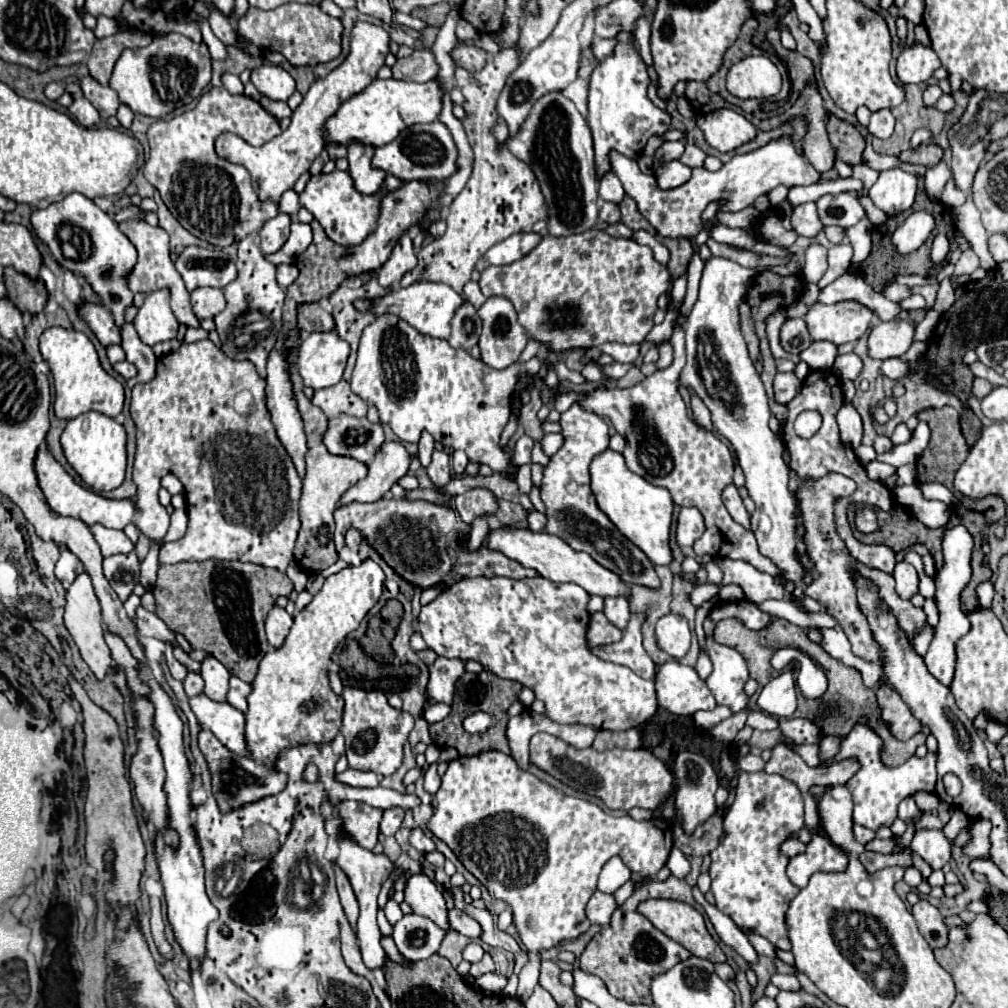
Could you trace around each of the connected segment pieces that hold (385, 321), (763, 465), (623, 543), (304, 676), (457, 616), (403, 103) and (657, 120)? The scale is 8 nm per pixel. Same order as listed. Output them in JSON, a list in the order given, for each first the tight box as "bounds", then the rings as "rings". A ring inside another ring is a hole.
[{"bounds":[352,315,542,471],"rings":[[[378,315],[360,337],[358,361],[352,373],[352,391],[364,401],[376,405],[380,413],[380,423],[388,423],[392,431],[402,441],[418,443],[420,433],[428,431],[436,441],[450,449],[462,449],[470,461],[486,463],[492,471],[510,471],[510,459],[502,451],[500,435],[510,419],[510,399],[516,389],[516,383],[522,375],[538,373],[542,363],[534,357],[528,363],[514,363],[502,371],[488,367],[480,359],[474,359],[468,351],[454,349],[448,341],[430,339],[418,333],[414,327],[404,323],[396,315]]]},{"bounds":[680,257,802,597],"rings":[[[710,257],[704,263],[704,271],[702,271],[702,279],[700,279],[700,293],[698,293],[698,301],[692,307],[686,323],[684,323],[684,331],[686,331],[686,357],[688,363],[680,373],[680,385],[684,385],[688,391],[694,391],[704,405],[710,409],[712,413],[712,423],[714,429],[726,437],[732,447],[736,449],[736,457],[738,463],[744,471],[746,477],[746,489],[752,497],[752,501],[756,503],[756,511],[752,513],[752,533],[758,539],[758,547],[762,551],[762,555],[770,557],[774,563],[778,563],[778,567],[782,567],[786,571],[786,579],[796,583],[796,597],[802,597],[802,565],[798,563],[798,559],[794,559],[794,551],[798,547],[796,539],[794,539],[794,527],[796,527],[796,517],[794,517],[794,497],[790,495],[786,483],[788,483],[788,467],[782,459],[782,441],[778,435],[774,435],[768,427],[768,419],[770,419],[770,407],[768,407],[768,397],[764,391],[764,385],[760,381],[760,375],[756,373],[750,357],[748,357],[748,349],[746,343],[742,339],[740,327],[738,327],[738,303],[742,303],[742,299],[746,297],[746,291],[750,287],[750,279],[754,277],[754,269],[746,269],[740,267],[738,263],[724,259],[724,257]]]},{"bounds":[540,403,660,587],"rings":[[[574,403],[568,411],[562,413],[560,419],[562,433],[566,437],[564,445],[550,457],[546,465],[544,479],[540,485],[540,497],[546,505],[546,527],[544,531],[550,535],[560,537],[566,541],[574,551],[590,553],[594,561],[602,567],[614,571],[630,585],[646,585],[646,587],[660,587],[660,579],[654,571],[650,559],[630,541],[626,539],[616,525],[600,511],[596,505],[594,493],[590,489],[590,463],[596,455],[608,449],[608,425],[602,417],[592,411],[586,411],[580,403]]]},{"bounds":[246,561,384,761],"rings":[[[364,561],[360,567],[346,567],[340,573],[326,579],[322,591],[314,595],[312,603],[294,615],[294,625],[284,641],[284,645],[272,653],[266,653],[258,675],[252,683],[252,693],[248,697],[248,713],[246,713],[246,743],[252,753],[252,759],[266,761],[276,757],[284,749],[292,745],[326,745],[332,743],[334,737],[340,733],[342,725],[342,699],[332,693],[328,683],[328,663],[330,655],[338,647],[340,641],[354,629],[358,629],[364,615],[376,605],[378,597],[382,595],[384,585],[384,571],[374,561]]]},{"bounds":[418,577,658,731],"rings":[[[476,577],[476,579],[464,579],[464,581],[458,581],[454,587],[450,587],[448,591],[440,593],[430,605],[424,605],[422,611],[420,611],[420,617],[418,617],[418,629],[422,633],[422,639],[426,641],[426,645],[436,651],[438,655],[442,657],[456,657],[456,659],[462,659],[462,661],[468,661],[468,659],[474,659],[478,663],[484,665],[484,669],[492,671],[494,675],[498,677],[504,677],[504,679],[512,679],[512,681],[518,681],[522,683],[524,687],[532,689],[536,699],[544,701],[546,705],[546,715],[556,721],[556,723],[584,723],[584,725],[590,725],[594,729],[610,729],[610,731],[620,731],[620,729],[630,729],[630,727],[638,727],[642,725],[644,721],[648,721],[656,709],[658,709],[658,703],[656,703],[656,691],[654,691],[654,681],[644,681],[642,677],[638,677],[632,669],[624,667],[624,665],[616,665],[616,663],[608,663],[608,661],[602,661],[598,657],[594,657],[586,645],[586,627],[588,627],[588,611],[586,611],[586,603],[588,603],[590,595],[586,591],[582,591],[582,587],[578,587],[576,583],[554,583],[554,581],[548,581],[544,577],[536,577],[536,579],[522,579],[522,581],[514,581],[514,579],[482,579],[482,577]]]},{"bounds":[324,79,442,147],"rings":[[[376,79],[362,93],[352,95],[340,105],[340,109],[324,125],[324,141],[328,145],[352,145],[364,143],[372,147],[384,147],[394,141],[398,133],[416,123],[432,123],[442,109],[442,89],[432,79],[428,83]]]},{"bounds":[588,31,670,175],"rings":[[[620,31],[616,35],[616,47],[612,55],[608,55],[596,65],[596,69],[590,75],[590,87],[588,87],[588,125],[594,135],[598,175],[610,171],[608,153],[612,149],[634,159],[642,153],[646,141],[652,135],[668,131],[670,115],[660,111],[654,103],[650,103],[648,85],[650,85],[650,77],[636,49],[634,35]]]}]

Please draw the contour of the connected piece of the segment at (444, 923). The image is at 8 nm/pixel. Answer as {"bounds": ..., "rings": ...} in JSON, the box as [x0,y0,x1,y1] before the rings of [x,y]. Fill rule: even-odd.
{"bounds":[404,873,452,933],"rings":[[[424,873],[408,877],[408,885],[404,893],[406,893],[406,903],[412,907],[416,915],[432,919],[446,933],[452,931],[448,923],[448,907],[442,897],[442,891]]]}

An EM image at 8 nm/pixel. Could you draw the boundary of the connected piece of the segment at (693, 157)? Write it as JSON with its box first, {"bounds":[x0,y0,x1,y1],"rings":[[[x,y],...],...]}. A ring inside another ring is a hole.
{"bounds":[680,145,706,167],"rings":[[[686,145],[686,151],[680,157],[680,161],[684,165],[688,165],[688,167],[702,167],[704,165],[704,159],[706,159],[704,151],[700,151],[696,145]]]}

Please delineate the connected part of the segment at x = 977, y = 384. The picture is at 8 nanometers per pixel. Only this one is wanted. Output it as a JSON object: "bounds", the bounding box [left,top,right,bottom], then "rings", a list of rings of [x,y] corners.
{"bounds":[972,379,992,399],"rings":[[[974,379],[974,387],[972,387],[974,397],[984,399],[984,397],[986,397],[990,391],[992,391],[992,383],[988,383],[986,379]]]}

